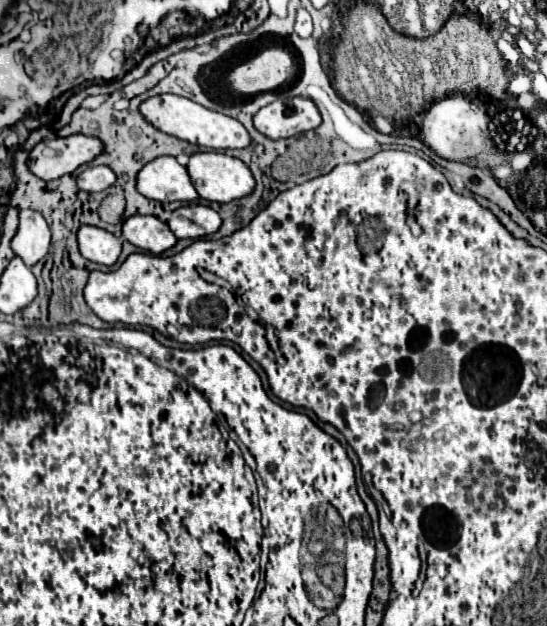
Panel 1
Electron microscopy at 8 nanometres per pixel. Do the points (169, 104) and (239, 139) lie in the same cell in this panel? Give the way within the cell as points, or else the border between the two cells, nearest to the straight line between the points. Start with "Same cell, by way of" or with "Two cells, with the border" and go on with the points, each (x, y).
Same cell, by way of (205, 120)

